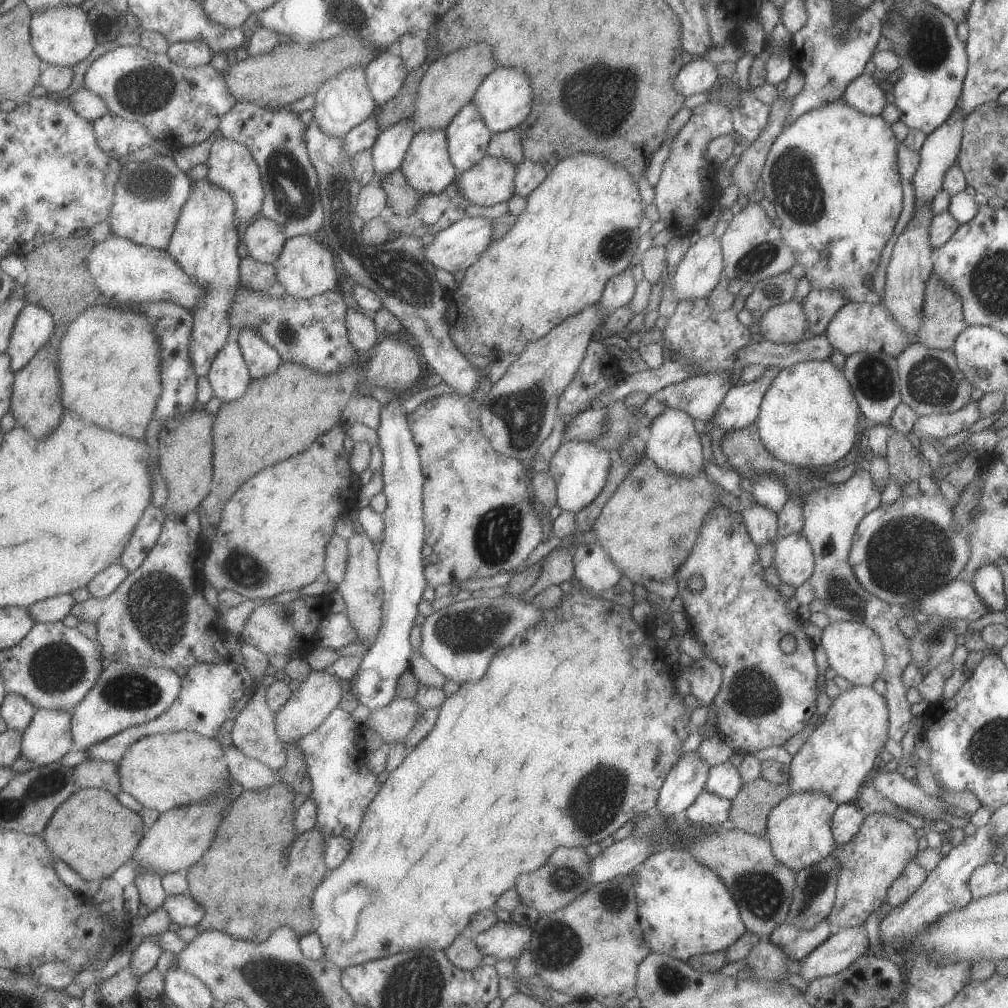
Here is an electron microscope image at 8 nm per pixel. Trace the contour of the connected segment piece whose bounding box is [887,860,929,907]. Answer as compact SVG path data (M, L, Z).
M912 860L887 890L887 902L890 906L897 907L906 902L906 899L922 886L928 873L920 864Z

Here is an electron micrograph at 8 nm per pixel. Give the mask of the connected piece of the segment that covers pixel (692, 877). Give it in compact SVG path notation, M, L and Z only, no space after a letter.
M664 850L651 854L642 863L634 878L636 880L633 888L641 910L641 927L656 953L687 961L696 955L725 950L747 930L736 900L726 888L726 884L710 868L696 862L696 858L692 858L688 850Z

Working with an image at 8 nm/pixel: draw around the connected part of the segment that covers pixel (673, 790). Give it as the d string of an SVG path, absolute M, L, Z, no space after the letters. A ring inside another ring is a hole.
M697 751L684 753L660 788L655 811L664 816L684 812L706 788L709 770Z

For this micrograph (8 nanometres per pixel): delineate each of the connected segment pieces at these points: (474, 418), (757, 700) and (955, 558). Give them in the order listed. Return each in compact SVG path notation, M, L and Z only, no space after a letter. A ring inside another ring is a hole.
M445 394L426 401L410 413L426 473L427 544L429 550L435 550L441 557L436 564L426 568L426 576L436 588L454 581L492 578L502 572L518 570L545 541L543 510L536 503L532 489L534 472L524 460L506 456L494 448L482 424L484 409L483 402L472 395Z
M718 505L700 528L694 550L678 571L678 601L675 608L687 615L691 632L699 643L704 644L705 656L715 660L723 670L723 681L715 696L716 728L718 736L739 752L754 752L782 746L798 734L816 712L818 698L818 666L814 660L814 641L802 629L797 612L787 608L789 598L780 594L765 578L758 556L758 546L748 534L743 515L729 507ZM692 576L701 576L704 586L700 591L691 591L688 582ZM786 634L794 634L797 647L792 653L780 649L780 640Z
M924 493L918 496L904 494L891 504L881 504L876 510L866 514L858 523L848 556L848 564L852 566L856 580L870 594L887 602L894 610L901 607L910 609L910 606L918 602L922 596L953 582L966 568L971 552L970 540L968 540L969 532L958 528L952 508L953 506L946 502L942 493L934 498Z

